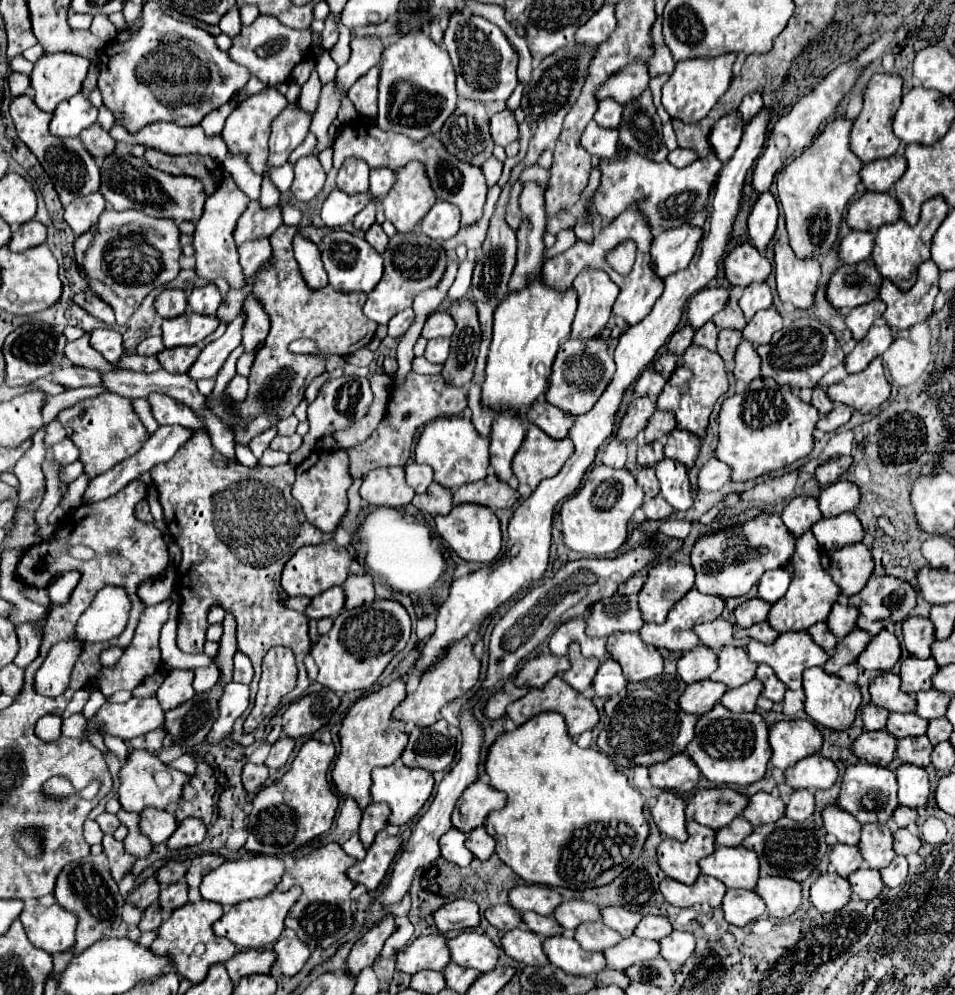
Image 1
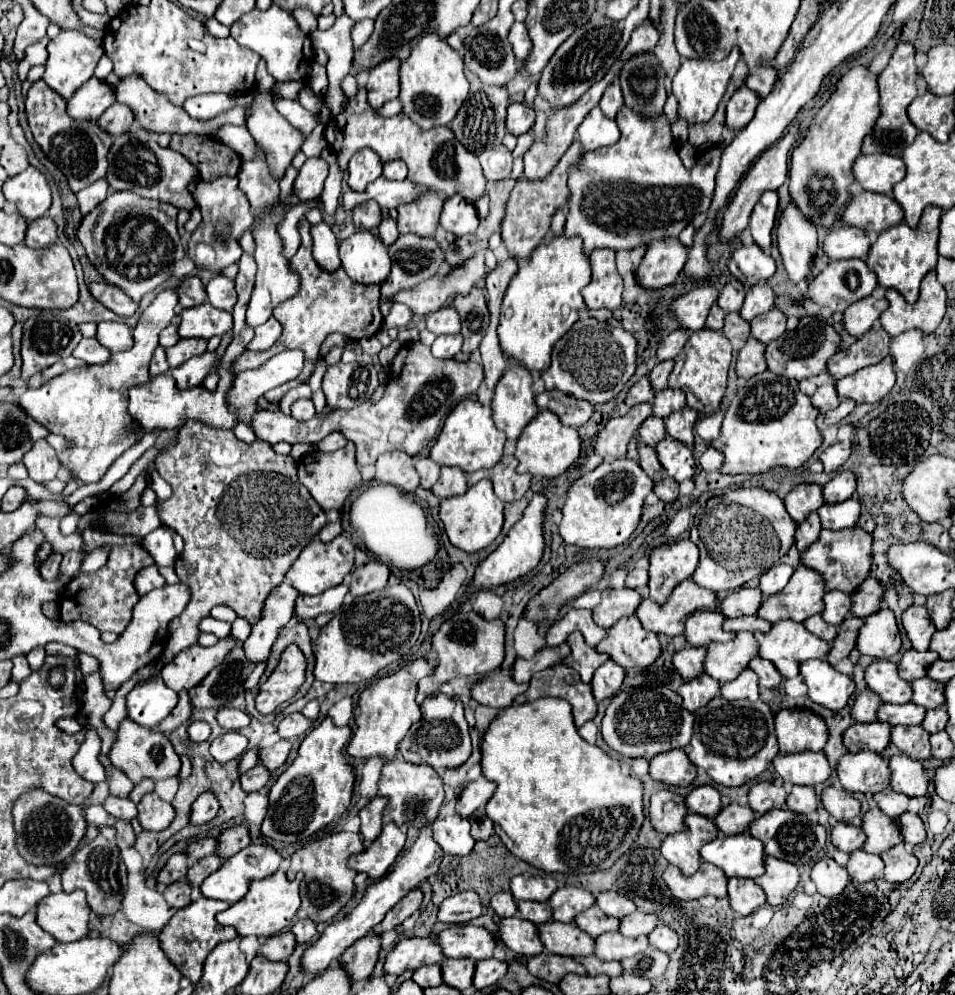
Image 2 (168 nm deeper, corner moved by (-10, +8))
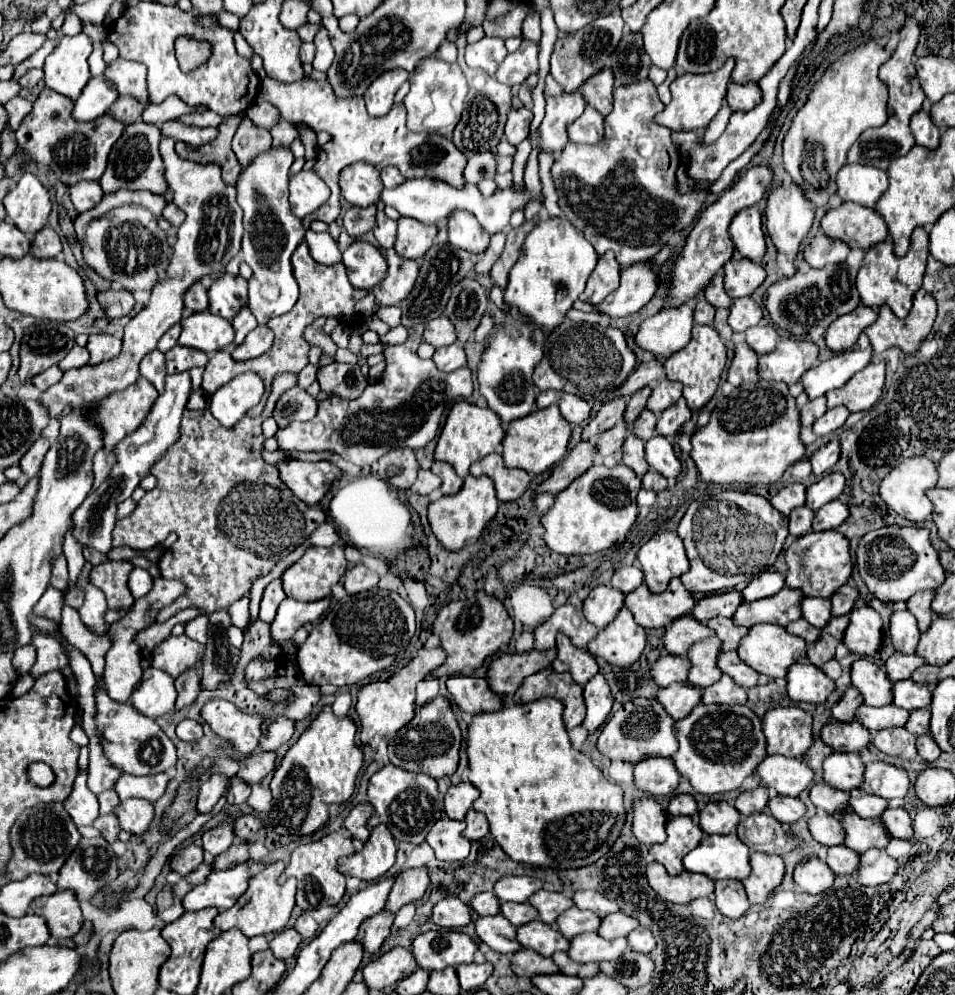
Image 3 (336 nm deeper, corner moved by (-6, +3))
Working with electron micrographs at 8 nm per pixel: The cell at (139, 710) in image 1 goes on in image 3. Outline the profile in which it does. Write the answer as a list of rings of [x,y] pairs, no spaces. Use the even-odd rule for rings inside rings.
[[[149,668],[149,674],[145,678],[147,680],[139,682],[139,686],[133,690],[129,704],[143,716],[157,720],[159,716],[173,710],[177,692],[171,676],[167,676],[163,670]]]

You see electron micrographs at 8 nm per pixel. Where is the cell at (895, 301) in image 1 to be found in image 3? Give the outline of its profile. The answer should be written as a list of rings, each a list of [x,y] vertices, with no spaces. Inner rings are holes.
[[[921,288],[921,290],[915,294],[915,298],[913,298],[913,308],[911,308],[911,312],[909,312],[907,318],[897,318],[897,316],[891,312],[891,308],[881,306],[881,308],[879,308],[879,318],[877,318],[865,332],[867,332],[869,340],[871,340],[871,346],[873,346],[873,352],[875,352],[875,354],[881,354],[883,350],[891,348],[891,346],[901,348],[905,354],[915,354],[917,348],[919,348],[919,342],[921,342],[923,338],[927,338],[927,334],[931,332],[935,318],[937,318],[937,302],[935,302],[935,298],[933,298],[927,290]]]

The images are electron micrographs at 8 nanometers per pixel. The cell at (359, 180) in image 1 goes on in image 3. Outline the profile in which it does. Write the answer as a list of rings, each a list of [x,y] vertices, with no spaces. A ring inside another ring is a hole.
[[[355,162],[341,170],[339,176],[341,194],[353,206],[369,206],[379,202],[379,192],[383,184],[379,180],[379,170],[367,162]]]

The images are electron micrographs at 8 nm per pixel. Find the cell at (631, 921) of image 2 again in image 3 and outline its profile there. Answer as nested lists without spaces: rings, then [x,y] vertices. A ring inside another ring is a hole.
[[[615,912],[611,916],[605,916],[601,920],[601,928],[599,928],[599,936],[603,936],[605,940],[615,940],[615,938],[625,938],[629,932],[633,932],[635,928],[639,928],[639,922],[633,916],[627,916],[623,912]]]

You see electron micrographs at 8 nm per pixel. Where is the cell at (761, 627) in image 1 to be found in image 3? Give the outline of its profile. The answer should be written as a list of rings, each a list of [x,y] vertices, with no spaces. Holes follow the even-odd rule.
[[[715,618],[715,620],[709,620],[707,626],[711,630],[715,630],[717,638],[723,640],[723,650],[737,650],[739,642],[743,636],[747,636],[749,628],[743,628],[743,626],[737,626],[731,618]]]

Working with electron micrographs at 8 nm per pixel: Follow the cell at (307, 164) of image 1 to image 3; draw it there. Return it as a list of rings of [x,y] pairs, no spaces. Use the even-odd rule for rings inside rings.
[[[301,170],[289,180],[289,202],[297,218],[315,212],[329,196],[327,184],[315,174],[315,170]]]

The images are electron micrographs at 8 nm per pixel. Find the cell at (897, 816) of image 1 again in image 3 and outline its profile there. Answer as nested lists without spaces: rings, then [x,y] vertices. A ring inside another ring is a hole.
[[[855,788],[849,792],[849,806],[853,812],[857,812],[859,816],[863,818],[869,818],[869,816],[881,816],[885,810],[887,810],[887,800],[883,800],[881,796],[873,796],[873,794],[867,794],[863,792],[861,788]]]

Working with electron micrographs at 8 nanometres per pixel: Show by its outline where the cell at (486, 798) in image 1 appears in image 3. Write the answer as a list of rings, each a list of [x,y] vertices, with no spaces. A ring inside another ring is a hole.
[[[461,782],[457,786],[451,786],[445,794],[447,816],[451,820],[463,820],[477,798],[479,798],[479,788],[475,788],[471,782]]]

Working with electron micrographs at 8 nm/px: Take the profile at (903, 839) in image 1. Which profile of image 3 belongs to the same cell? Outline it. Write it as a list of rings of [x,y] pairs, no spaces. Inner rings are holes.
[[[887,808],[887,812],[883,812],[881,820],[883,820],[883,826],[887,828],[887,832],[893,838],[901,838],[901,840],[911,840],[913,838],[913,824],[911,824],[911,818],[909,818],[907,810]]]

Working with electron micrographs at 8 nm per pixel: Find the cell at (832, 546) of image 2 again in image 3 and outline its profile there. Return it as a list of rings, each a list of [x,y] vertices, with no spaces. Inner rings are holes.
[[[829,530],[829,532],[809,532],[807,536],[795,540],[789,550],[785,552],[785,560],[789,566],[785,586],[789,588],[801,588],[805,596],[823,596],[831,598],[853,572],[853,558],[849,548],[849,538],[841,532]]]

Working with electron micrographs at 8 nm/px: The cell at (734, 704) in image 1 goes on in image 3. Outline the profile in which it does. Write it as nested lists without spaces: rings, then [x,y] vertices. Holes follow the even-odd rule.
[[[723,676],[719,682],[703,690],[703,704],[747,704],[747,692],[731,680],[731,676]]]

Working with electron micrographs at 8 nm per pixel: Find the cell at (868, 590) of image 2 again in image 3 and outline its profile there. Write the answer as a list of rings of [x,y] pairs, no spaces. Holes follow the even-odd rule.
[[[845,584],[831,598],[831,602],[833,602],[831,612],[833,612],[833,616],[845,616],[845,614],[849,614],[855,608],[857,600],[859,600],[859,590],[853,584]]]

